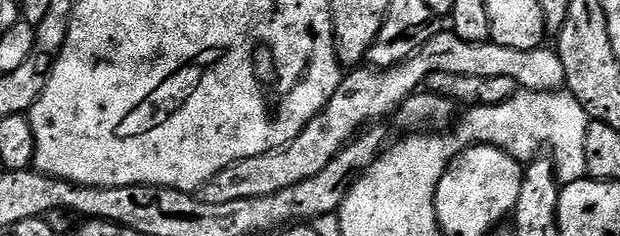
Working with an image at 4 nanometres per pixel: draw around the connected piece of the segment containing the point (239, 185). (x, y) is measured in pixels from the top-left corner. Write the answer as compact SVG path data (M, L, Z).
M441 29L421 49L392 67L373 67L360 65L348 70L342 76L326 105L319 110L301 129L293 141L284 147L273 149L264 155L238 159L233 165L221 169L205 185L199 188L197 198L205 201L205 205L226 205L228 201L245 201L253 197L265 197L269 193L277 193L281 189L289 189L289 185L301 185L301 181L309 181L309 177L317 177L337 153L346 147L360 131L368 125L378 124L379 119L398 112L411 95L416 94L426 84L433 73L453 73L478 79L496 79L497 77L513 77L516 84L525 91L557 91L566 84L565 65L561 65L558 50L549 49L544 45L537 49L522 51L521 49L505 49L505 45L493 42L470 43L461 41L454 31Z

